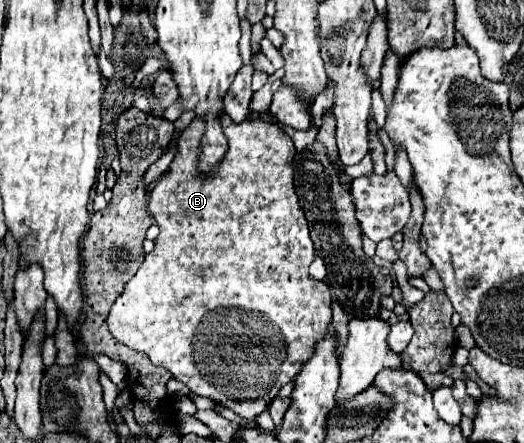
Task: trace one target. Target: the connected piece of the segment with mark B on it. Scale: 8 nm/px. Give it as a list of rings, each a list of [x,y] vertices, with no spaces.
[[[220,115],[220,121],[224,127],[224,135],[228,139],[228,151],[224,159],[220,161],[220,167],[216,167],[212,175],[200,177],[200,171],[198,171],[200,139],[204,137],[204,119],[194,117],[194,121],[180,133],[174,161],[170,169],[164,173],[164,177],[160,177],[156,187],[150,191],[150,199],[148,199],[148,209],[156,225],[160,227],[160,235],[154,241],[154,251],[150,251],[144,257],[136,275],[126,283],[122,295],[112,305],[110,315],[108,315],[108,329],[120,343],[146,353],[154,365],[168,369],[172,377],[182,381],[192,393],[208,397],[212,401],[220,401],[224,407],[248,419],[248,427],[256,427],[254,417],[260,415],[268,407],[268,403],[276,397],[282,385],[290,383],[296,377],[296,371],[300,371],[302,363],[312,355],[314,343],[320,341],[320,337],[328,331],[328,325],[332,321],[332,311],[330,311],[332,293],[326,283],[312,279],[308,273],[308,267],[314,261],[314,243],[310,239],[308,221],[298,203],[298,195],[292,183],[292,157],[296,153],[292,139],[278,125],[266,123],[262,119],[234,123],[232,119],[228,119],[228,115]]]

